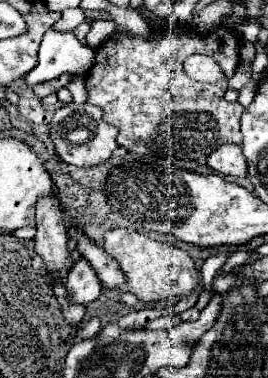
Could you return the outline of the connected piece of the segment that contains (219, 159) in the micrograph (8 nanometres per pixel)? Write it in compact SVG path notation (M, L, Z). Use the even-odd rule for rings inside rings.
M223 144L219 146L209 158L207 166L219 174L225 176L247 176L247 164L245 156L241 152L241 146L237 144Z

